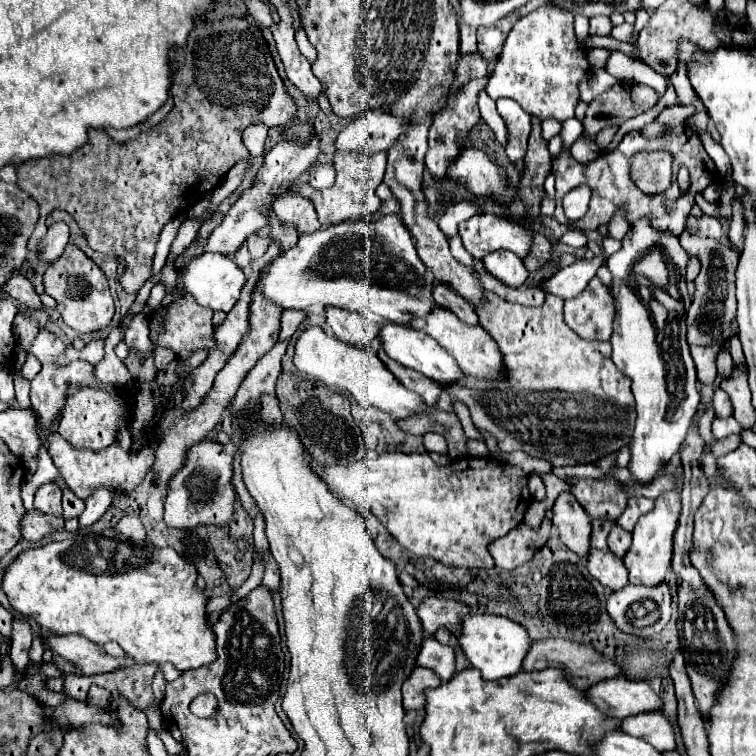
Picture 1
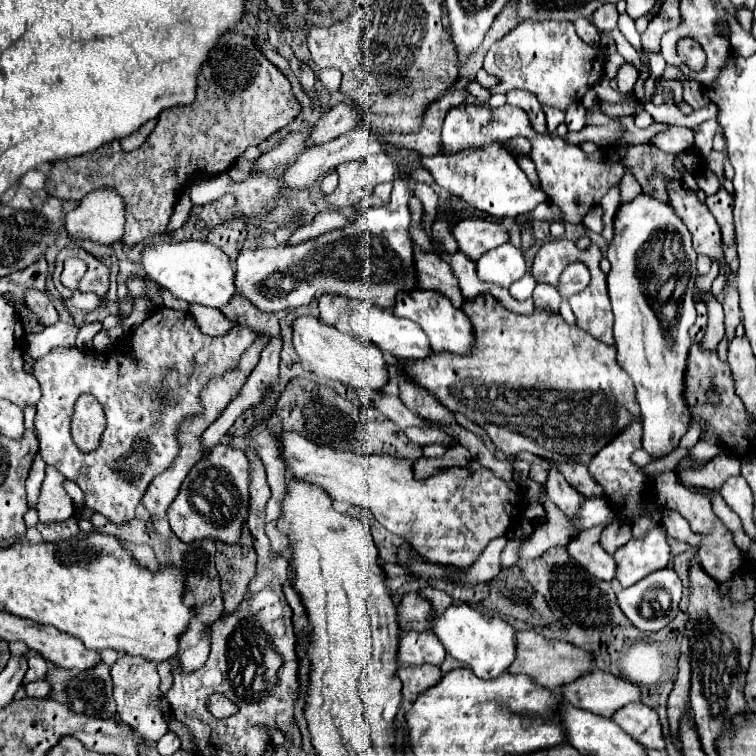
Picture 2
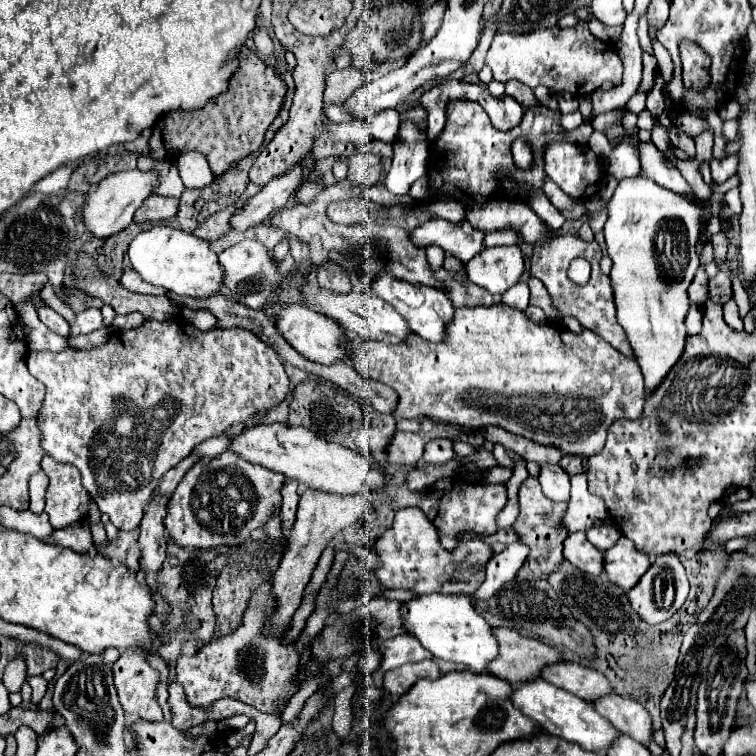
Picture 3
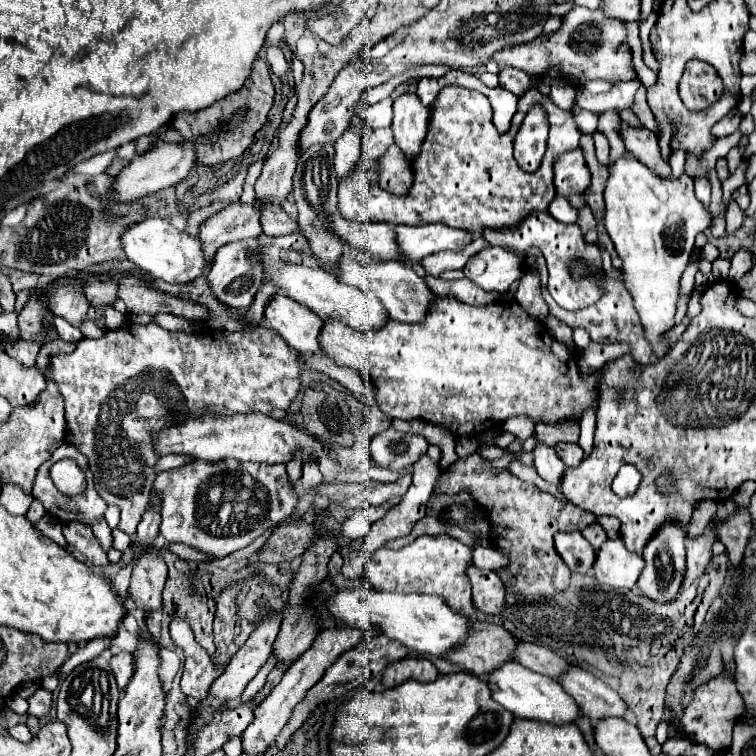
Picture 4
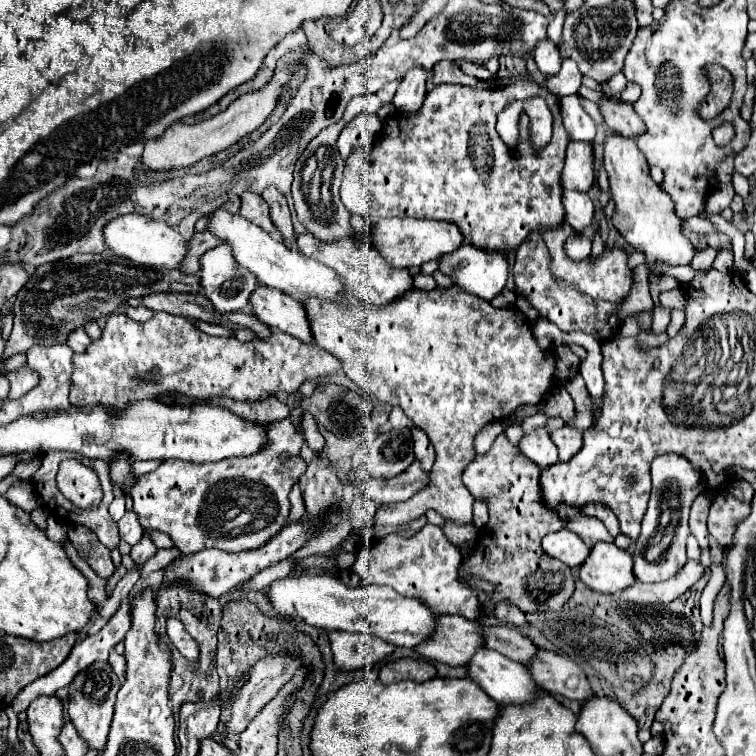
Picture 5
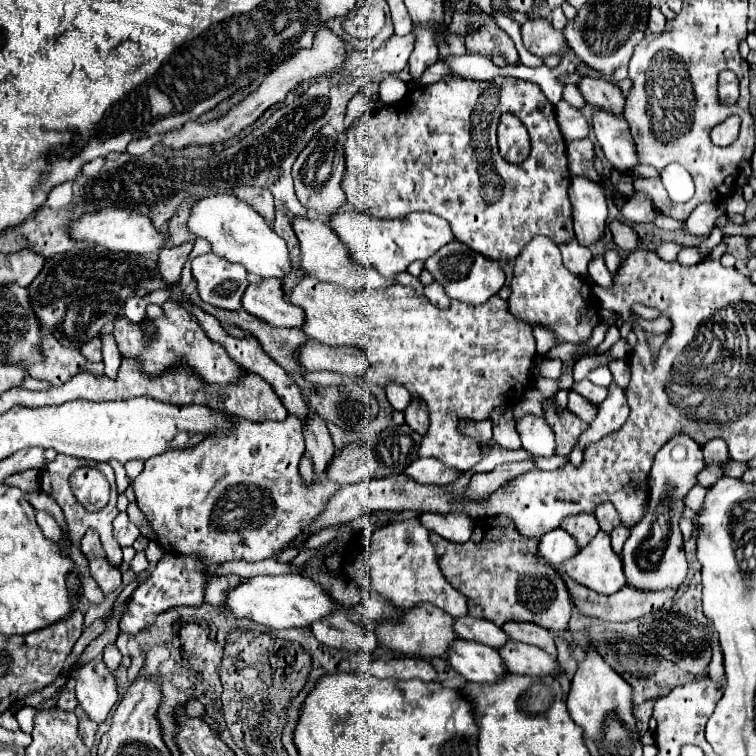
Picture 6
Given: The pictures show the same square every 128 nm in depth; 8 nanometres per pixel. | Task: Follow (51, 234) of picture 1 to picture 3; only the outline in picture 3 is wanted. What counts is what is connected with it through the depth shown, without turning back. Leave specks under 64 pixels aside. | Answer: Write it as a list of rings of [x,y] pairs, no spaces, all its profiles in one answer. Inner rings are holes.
[[[138,168],[104,178],[98,184],[98,188],[92,194],[88,194],[88,200],[86,200],[86,206],[84,206],[82,218],[84,218],[86,226],[88,226],[88,230],[98,238],[106,238],[106,236],[112,236],[112,234],[120,232],[122,228],[126,228],[132,222],[134,212],[142,206],[142,202],[148,196],[154,194],[158,182],[160,182],[160,178],[158,178],[156,170],[142,172]]]

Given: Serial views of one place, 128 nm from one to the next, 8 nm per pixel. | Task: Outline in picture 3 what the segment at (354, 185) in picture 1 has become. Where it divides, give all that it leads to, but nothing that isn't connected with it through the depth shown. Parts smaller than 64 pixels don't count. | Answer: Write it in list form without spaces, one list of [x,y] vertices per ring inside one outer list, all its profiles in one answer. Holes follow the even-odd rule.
[[[354,154],[348,158],[348,180],[370,188],[380,182],[382,168],[380,168],[380,156],[378,154]]]

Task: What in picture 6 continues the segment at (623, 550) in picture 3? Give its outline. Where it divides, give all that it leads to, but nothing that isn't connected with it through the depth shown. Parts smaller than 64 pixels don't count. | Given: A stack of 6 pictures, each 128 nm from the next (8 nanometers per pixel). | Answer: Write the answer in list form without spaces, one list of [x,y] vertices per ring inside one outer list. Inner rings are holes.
[[[602,530],[588,546],[580,548],[578,554],[564,560],[562,566],[578,584],[600,594],[614,594],[626,586],[620,558],[610,546],[610,536]]]

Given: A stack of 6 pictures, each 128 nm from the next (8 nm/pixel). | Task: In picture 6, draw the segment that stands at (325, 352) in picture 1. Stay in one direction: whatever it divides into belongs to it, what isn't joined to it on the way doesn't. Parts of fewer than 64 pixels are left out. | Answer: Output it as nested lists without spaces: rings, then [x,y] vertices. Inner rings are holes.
[[[269,278],[262,282],[250,282],[242,306],[248,314],[272,324],[272,326],[300,326],[302,324],[302,310],[286,304],[284,292],[282,292],[282,282],[276,278]]]

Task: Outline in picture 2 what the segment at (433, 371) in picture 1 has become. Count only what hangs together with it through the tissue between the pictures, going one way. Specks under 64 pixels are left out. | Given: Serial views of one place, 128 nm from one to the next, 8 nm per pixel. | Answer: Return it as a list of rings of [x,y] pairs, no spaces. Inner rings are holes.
[[[362,302],[350,304],[350,308],[346,308],[344,314],[340,316],[340,324],[336,324],[336,328],[342,332],[348,332],[348,334],[354,334],[362,342],[372,342],[382,352],[390,352],[392,356],[402,358],[402,360],[420,360],[432,352],[432,348],[428,344],[428,336],[424,336],[422,328],[416,322],[412,322],[408,318],[400,318],[386,308],[366,306]]]

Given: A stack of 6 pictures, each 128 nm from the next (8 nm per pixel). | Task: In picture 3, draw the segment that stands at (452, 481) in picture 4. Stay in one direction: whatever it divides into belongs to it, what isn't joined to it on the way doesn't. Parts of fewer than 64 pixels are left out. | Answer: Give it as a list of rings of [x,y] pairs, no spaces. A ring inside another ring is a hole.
[[[528,476],[522,482],[522,486],[518,490],[518,502],[520,502],[520,514],[518,514],[516,522],[512,524],[512,528],[518,534],[518,542],[530,548],[530,556],[526,558],[522,568],[518,570],[516,578],[518,580],[532,580],[532,582],[540,580],[540,578],[548,578],[548,574],[556,572],[564,562],[562,542],[566,538],[566,530],[560,526],[560,522],[562,522],[564,512],[568,510],[568,502],[548,500],[540,490],[538,480],[532,476]]]

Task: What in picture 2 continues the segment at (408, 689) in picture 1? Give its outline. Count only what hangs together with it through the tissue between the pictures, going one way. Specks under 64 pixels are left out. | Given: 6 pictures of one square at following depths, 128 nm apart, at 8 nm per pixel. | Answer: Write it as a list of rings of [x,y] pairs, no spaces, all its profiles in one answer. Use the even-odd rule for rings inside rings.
[[[400,666],[396,676],[402,680],[402,698],[412,702],[424,688],[436,684],[442,672],[438,666]]]

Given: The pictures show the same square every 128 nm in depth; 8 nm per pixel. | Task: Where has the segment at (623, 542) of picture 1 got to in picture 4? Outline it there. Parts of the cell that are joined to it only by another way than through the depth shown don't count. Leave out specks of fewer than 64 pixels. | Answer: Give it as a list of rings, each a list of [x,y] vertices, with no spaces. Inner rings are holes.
[[[592,524],[592,526],[584,528],[584,530],[582,530],[582,536],[584,536],[594,548],[600,548],[600,544],[606,540],[606,532],[604,532],[604,528],[602,528],[600,524]]]

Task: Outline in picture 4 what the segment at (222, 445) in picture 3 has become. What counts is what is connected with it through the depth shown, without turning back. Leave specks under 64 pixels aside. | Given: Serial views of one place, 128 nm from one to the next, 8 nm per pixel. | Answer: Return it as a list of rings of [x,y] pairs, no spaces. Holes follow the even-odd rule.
[[[162,456],[160,460],[158,460],[158,464],[156,464],[156,470],[170,470],[170,468],[178,468],[180,464],[186,464],[186,462],[190,462],[188,460],[188,456]]]

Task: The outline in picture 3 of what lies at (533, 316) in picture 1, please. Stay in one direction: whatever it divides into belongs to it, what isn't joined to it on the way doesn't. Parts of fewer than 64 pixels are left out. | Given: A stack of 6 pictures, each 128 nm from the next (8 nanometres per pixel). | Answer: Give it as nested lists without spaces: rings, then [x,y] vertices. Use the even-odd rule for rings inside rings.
[[[500,302],[492,306],[456,308],[454,318],[446,324],[446,336],[438,344],[428,342],[414,332],[396,346],[364,340],[360,336],[346,336],[342,350],[348,354],[346,362],[350,362],[350,366],[354,366],[362,376],[396,390],[398,404],[392,412],[396,420],[430,416],[472,430],[496,424],[528,440],[556,446],[564,454],[586,454],[582,456],[584,472],[570,477],[571,496],[561,522],[561,526],[572,534],[578,530],[586,532],[608,516],[604,502],[588,492],[588,456],[604,448],[606,430],[614,420],[640,416],[646,394],[642,370],[634,360],[628,360],[594,332],[584,330],[576,318],[564,318],[562,324],[568,332],[558,330],[552,324],[536,324],[522,310]]]

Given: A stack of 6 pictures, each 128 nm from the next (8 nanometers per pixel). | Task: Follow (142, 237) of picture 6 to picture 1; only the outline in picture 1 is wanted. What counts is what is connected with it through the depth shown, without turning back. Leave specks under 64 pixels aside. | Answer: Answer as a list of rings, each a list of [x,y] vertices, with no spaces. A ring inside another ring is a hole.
[[[202,252],[202,254],[186,258],[186,262],[180,268],[176,268],[176,280],[184,284],[184,292],[192,294],[200,306],[230,312],[240,296],[240,290],[246,278],[242,270],[228,256],[218,252]]]

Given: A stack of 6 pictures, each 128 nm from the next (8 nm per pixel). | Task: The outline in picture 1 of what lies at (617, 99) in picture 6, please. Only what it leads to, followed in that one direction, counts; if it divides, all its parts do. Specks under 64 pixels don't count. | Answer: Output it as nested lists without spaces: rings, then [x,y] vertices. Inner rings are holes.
[[[702,214],[702,216],[688,216],[686,222],[686,230],[680,234],[680,244],[688,254],[696,254],[702,262],[702,270],[696,278],[696,294],[692,298],[692,308],[688,310],[688,344],[704,344],[704,346],[726,346],[726,340],[732,336],[732,322],[736,316],[736,296],[734,296],[734,274],[736,274],[736,266],[738,266],[738,252],[734,250],[734,246],[728,240],[728,234],[724,232],[722,224],[718,222],[718,218]],[[720,324],[718,330],[714,330],[712,336],[700,336],[700,326],[714,326]]]

